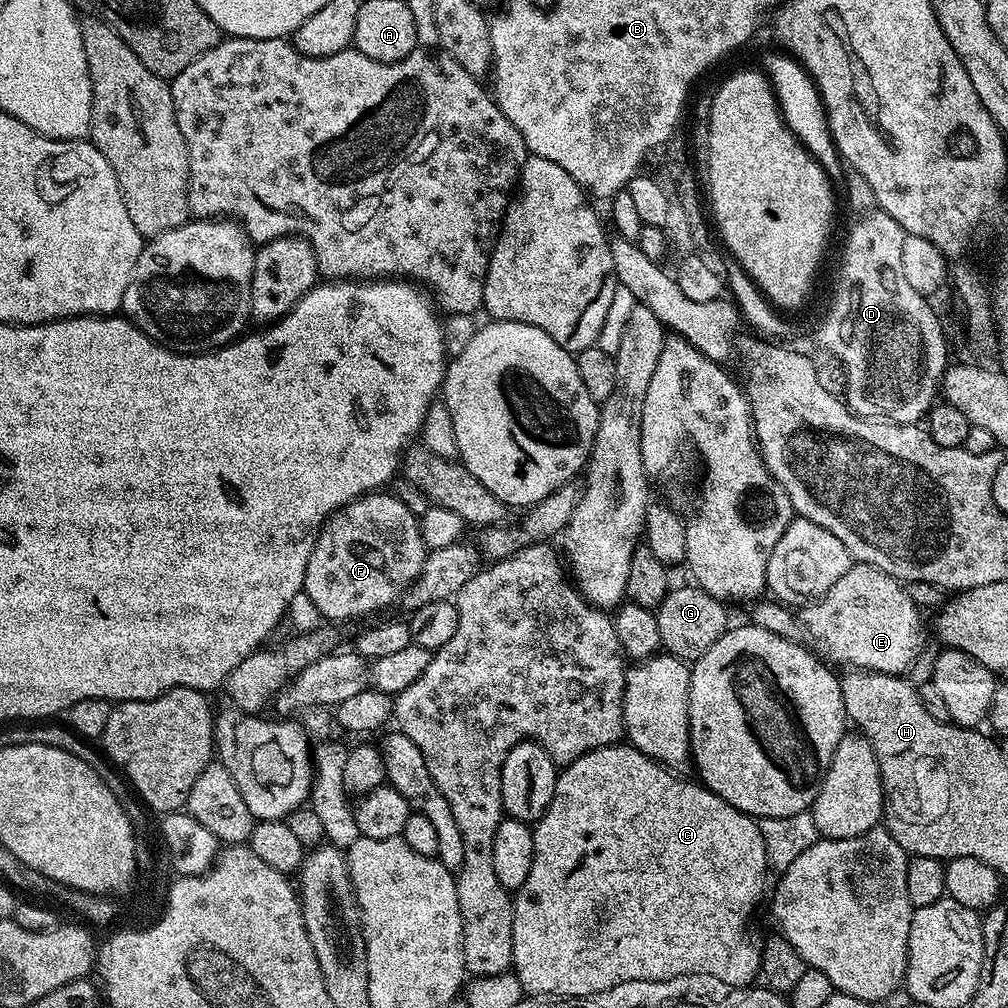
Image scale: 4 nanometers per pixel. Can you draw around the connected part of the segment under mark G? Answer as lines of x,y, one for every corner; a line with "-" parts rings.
687,582
681,588
669,587
666,598
654,609
658,622
658,638
661,649
667,655
676,656
685,662
694,662
722,638
722,634
728,631
730,621
725,601
711,596
706,590
702,590
695,583

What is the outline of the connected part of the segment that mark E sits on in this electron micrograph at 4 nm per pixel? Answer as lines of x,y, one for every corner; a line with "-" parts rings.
853,563
852,567
816,600
810,600
798,612
798,624
829,661
848,664
849,669
881,672
887,676
907,673
912,659
920,652
920,615
922,609
910,600
905,585
872,564

